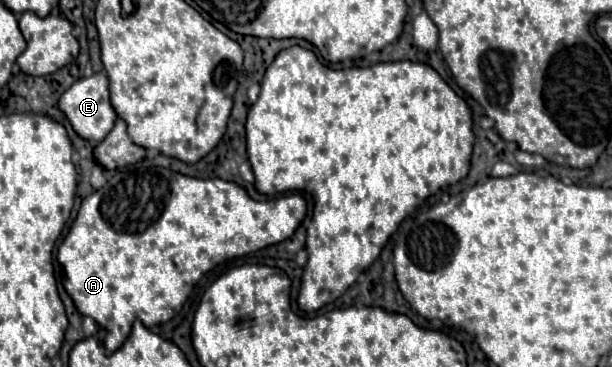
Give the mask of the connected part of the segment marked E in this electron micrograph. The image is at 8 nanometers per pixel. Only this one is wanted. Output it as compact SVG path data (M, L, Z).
M104 71L94 73L92 77L84 77L78 79L70 89L66 89L62 93L62 97L58 99L58 107L60 111L66 115L66 119L70 121L72 129L86 141L94 141L100 143L114 127L116 123L116 113L110 105L110 93L108 93L108 77Z

